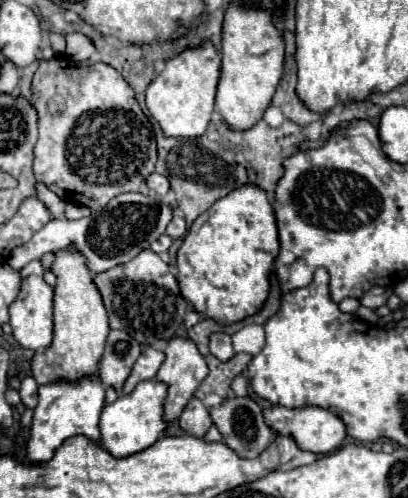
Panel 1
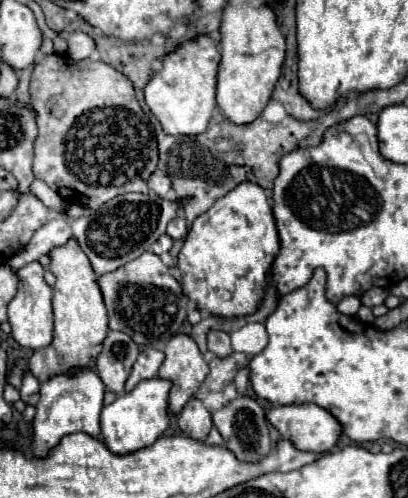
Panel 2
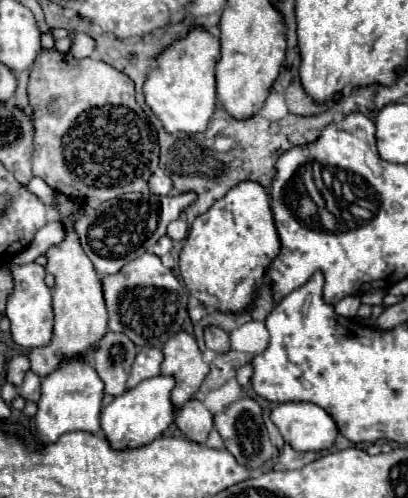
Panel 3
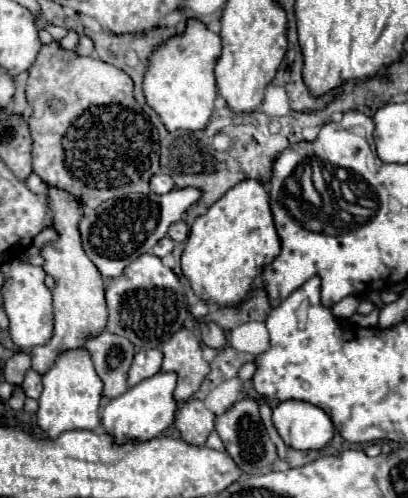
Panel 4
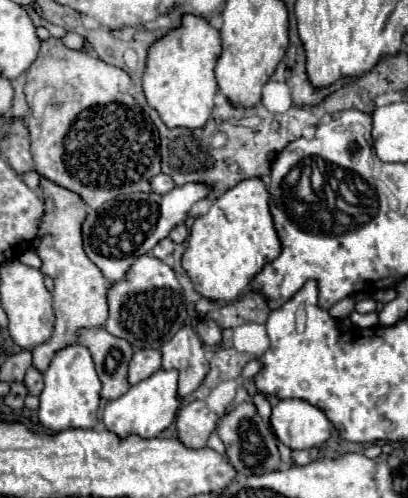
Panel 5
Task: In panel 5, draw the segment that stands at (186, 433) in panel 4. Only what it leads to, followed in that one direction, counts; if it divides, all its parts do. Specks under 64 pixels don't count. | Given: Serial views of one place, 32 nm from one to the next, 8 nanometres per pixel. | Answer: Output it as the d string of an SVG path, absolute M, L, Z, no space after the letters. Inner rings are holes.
M192 400L176 414L176 428L180 440L188 448L204 448L208 436L214 432L218 414L210 412L202 400Z

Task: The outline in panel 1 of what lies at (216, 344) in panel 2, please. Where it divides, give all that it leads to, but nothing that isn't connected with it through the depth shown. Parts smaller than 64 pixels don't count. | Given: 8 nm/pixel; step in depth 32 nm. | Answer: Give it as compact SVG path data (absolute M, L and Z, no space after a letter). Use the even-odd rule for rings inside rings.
M216 332L210 336L210 352L218 358L218 360L232 360L232 356L236 354L232 348L232 338L230 334L224 332Z

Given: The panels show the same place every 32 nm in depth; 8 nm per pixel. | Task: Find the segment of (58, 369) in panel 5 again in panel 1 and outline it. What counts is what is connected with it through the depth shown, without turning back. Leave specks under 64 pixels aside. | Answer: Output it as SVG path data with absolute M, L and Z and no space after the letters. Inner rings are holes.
M88 376L80 382L52 382L38 388L38 406L34 408L34 420L30 428L30 440L26 446L26 458L30 464L46 464L66 438L86 436L92 442L100 442L98 420L104 408L104 390L98 378Z

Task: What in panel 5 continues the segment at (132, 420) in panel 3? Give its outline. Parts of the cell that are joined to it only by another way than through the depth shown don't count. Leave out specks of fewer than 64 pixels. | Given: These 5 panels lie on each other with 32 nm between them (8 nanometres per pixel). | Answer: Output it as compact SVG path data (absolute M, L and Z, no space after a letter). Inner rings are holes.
M158 370L150 378L132 386L124 396L110 400L104 408L102 422L104 422L106 430L114 432L118 438L126 438L130 434L136 434L140 438L154 438L162 430L166 430L176 418L176 410L180 406L176 390L178 390L178 372L176 370Z

